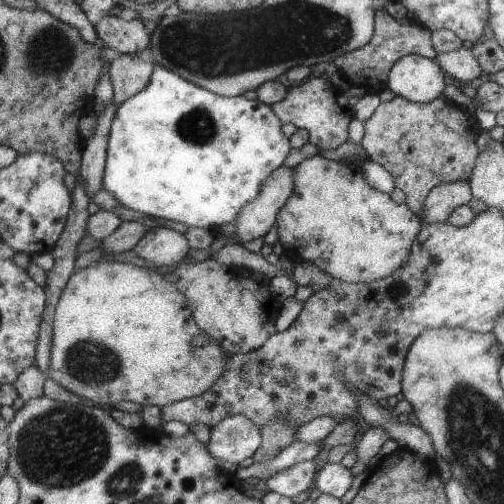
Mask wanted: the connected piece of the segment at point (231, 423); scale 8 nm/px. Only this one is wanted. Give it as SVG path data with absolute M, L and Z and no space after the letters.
M231 414L209 429L209 454L221 462L239 464L261 446L261 430L245 415Z

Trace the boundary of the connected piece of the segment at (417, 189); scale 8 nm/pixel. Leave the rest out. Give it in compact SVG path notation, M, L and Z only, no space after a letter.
M397 96L380 102L364 121L360 142L366 159L383 166L391 174L394 188L406 196L405 204L420 219L428 193L441 182L463 182L472 177L479 150L475 146L481 122L472 111L460 109L442 96L433 102L405 104L397 112Z

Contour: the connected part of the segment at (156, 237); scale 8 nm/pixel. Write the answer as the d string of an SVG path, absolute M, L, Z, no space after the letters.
M155 227L145 229L131 252L149 264L166 265L170 268L183 260L189 248L188 239L184 234L169 228Z

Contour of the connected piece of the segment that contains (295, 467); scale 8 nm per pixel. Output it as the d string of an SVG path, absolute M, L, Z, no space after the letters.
M306 460L295 462L289 468L269 476L263 481L267 491L276 492L281 496L293 498L301 492L309 492L314 486L315 473L320 463L317 460Z

